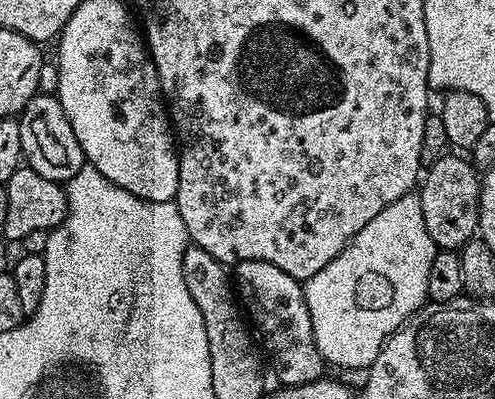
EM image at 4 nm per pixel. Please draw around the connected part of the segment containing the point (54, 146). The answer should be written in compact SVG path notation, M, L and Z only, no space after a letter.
M38 92L19 116L19 134L21 135L23 159L27 167L34 169L42 178L67 183L70 177L85 167L84 151L70 127L66 112L54 94Z

